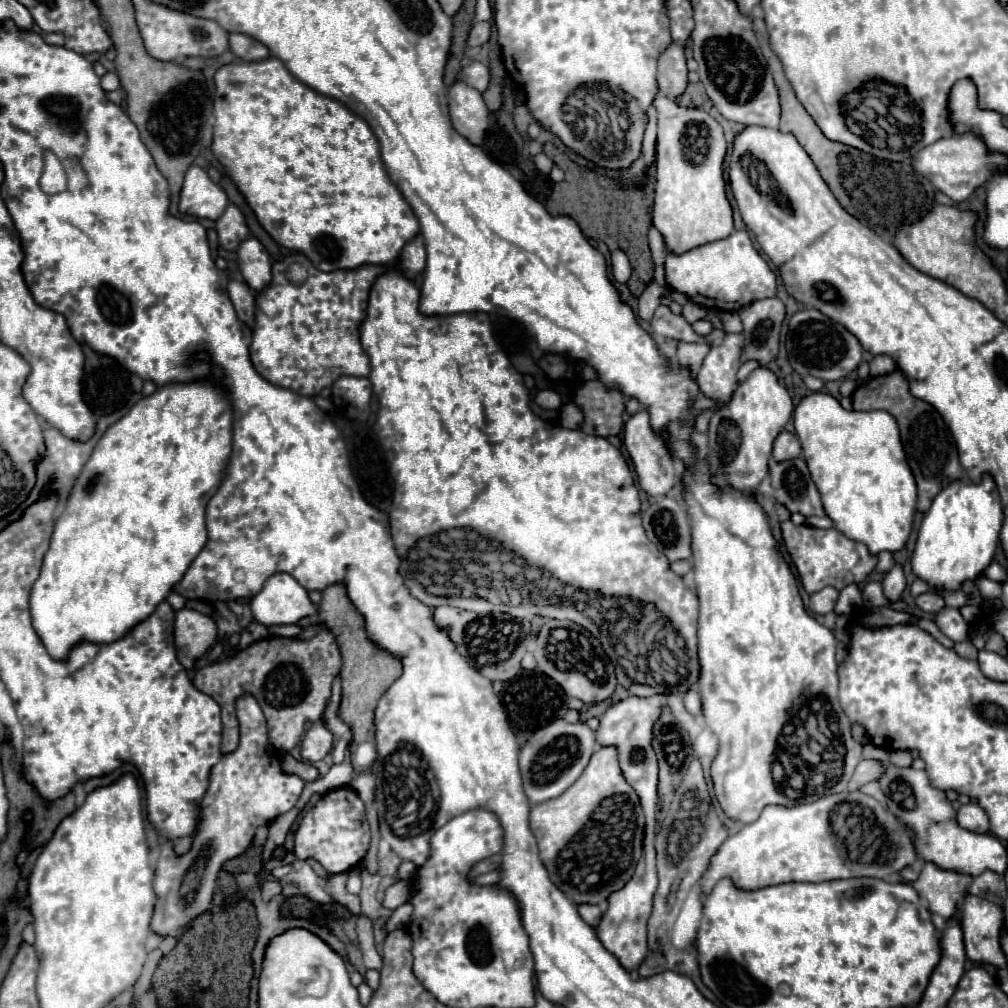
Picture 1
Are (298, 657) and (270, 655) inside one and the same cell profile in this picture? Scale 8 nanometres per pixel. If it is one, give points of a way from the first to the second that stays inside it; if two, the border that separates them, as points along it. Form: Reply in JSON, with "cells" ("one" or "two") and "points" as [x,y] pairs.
{"cells":"one","points":[[271,656]]}

